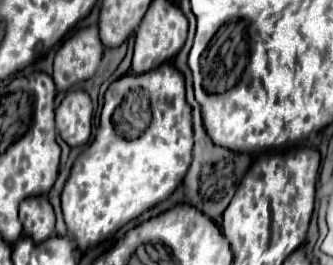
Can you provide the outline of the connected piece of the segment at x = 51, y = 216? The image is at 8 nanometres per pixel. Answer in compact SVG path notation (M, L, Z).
M45 195L25 199L19 207L19 219L23 223L23 233L35 243L49 239L55 229L55 213Z

